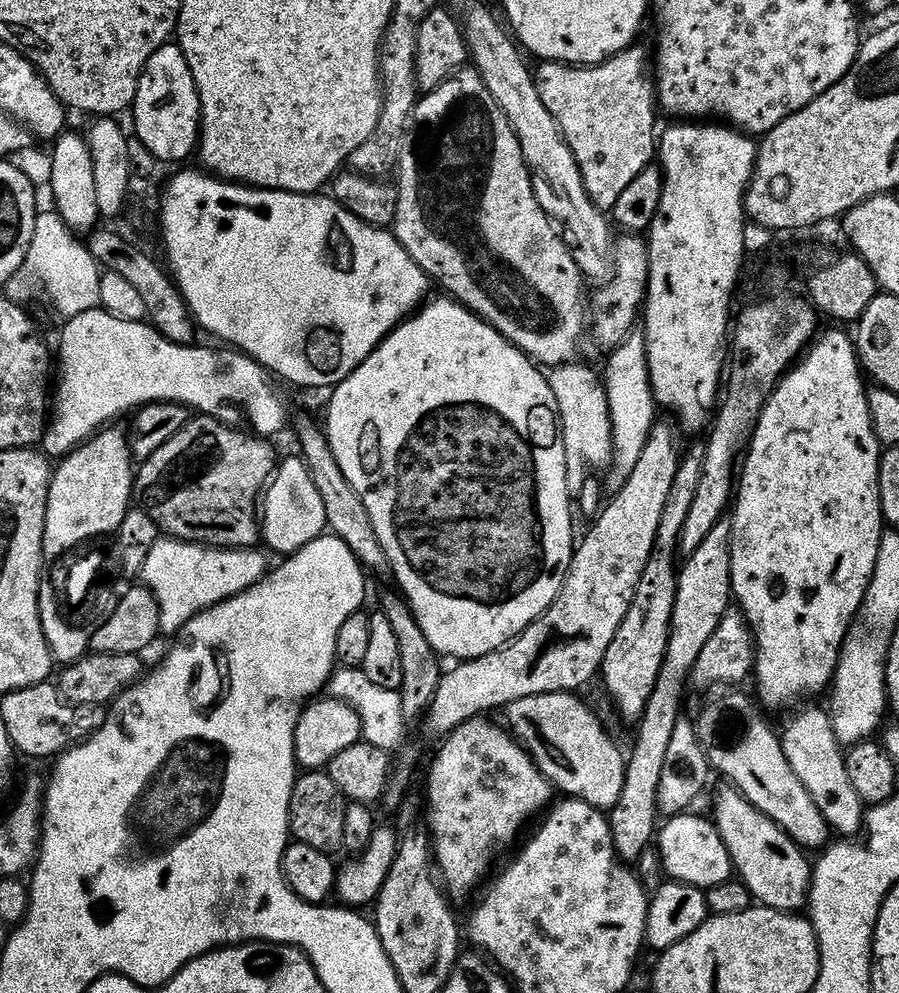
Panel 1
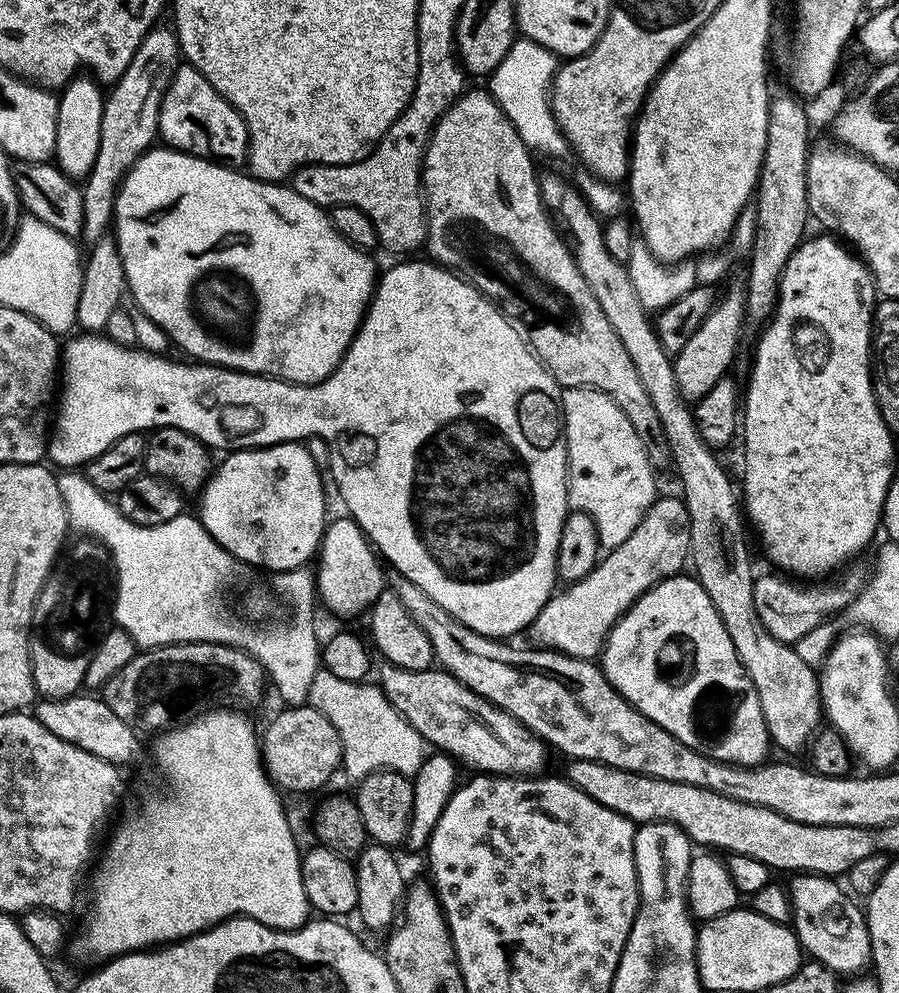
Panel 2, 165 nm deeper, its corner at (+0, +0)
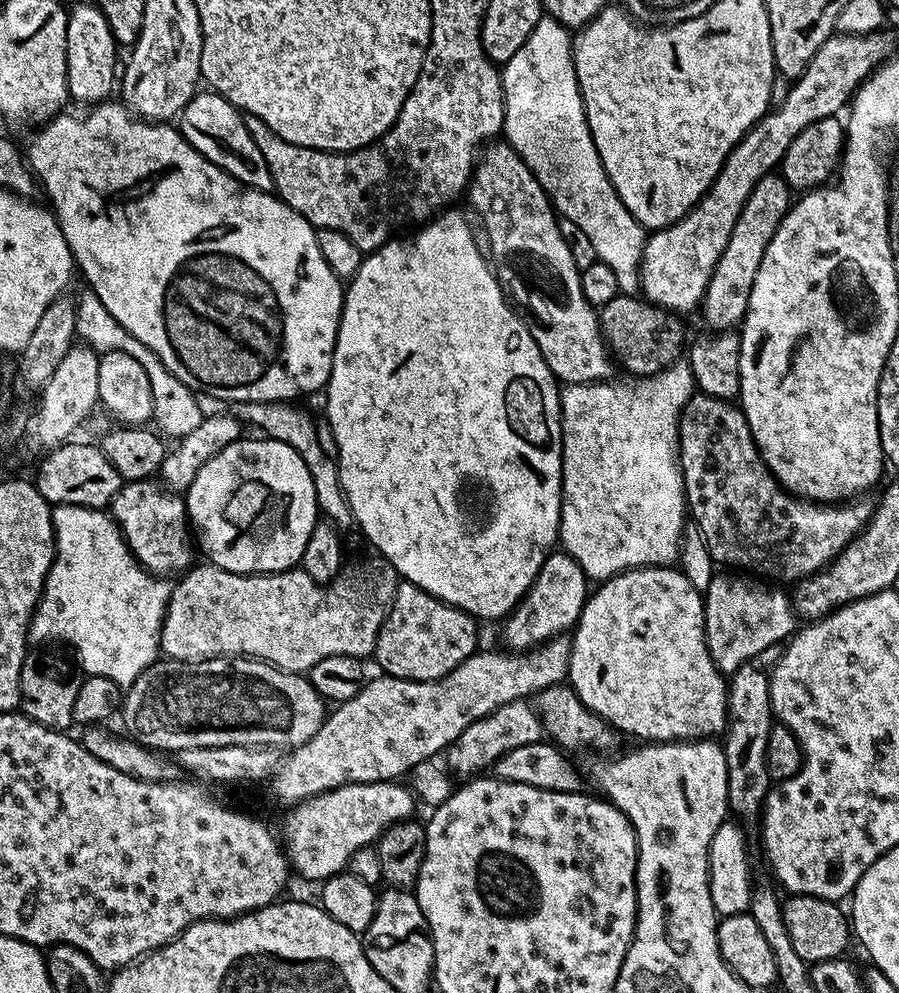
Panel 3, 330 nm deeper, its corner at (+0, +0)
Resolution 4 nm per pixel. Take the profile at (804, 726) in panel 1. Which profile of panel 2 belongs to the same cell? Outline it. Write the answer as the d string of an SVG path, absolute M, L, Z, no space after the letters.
M541 175L539 182L540 198L544 201L545 208L548 209L549 213L554 214L555 223L559 225L566 237L566 243L572 250L572 256L576 259L578 270L582 274L582 278L586 278L586 286L590 286L594 298L598 298L598 306L602 306L602 314L606 314L610 326L614 326L614 334L618 334L622 346L626 346L626 354L630 354L630 362L634 362L634 370L638 370L638 378L642 378L642 386L646 386L646 394L650 394L650 402L654 402L654 410L658 410L658 418L662 422L666 434L666 442L672 451L674 472L680 475L680 484L684 487L682 499L690 518L690 564L696 567L695 579L700 581L706 594L710 594L710 598L716 609L719 610L722 622L734 642L734 650L738 654L746 674L752 679L754 690L758 690L758 702L762 702L762 718L766 718L769 741L775 747L777 744L778 747L785 748L788 752L796 752L803 744L805 747L821 727L820 682L813 665L807 664L796 653L793 645L775 640L766 630L766 626L762 626L762 622L758 618L754 606L754 590L752 589L754 579L752 556L748 553L748 540L744 537L746 516L742 511L741 497L738 495L737 489L736 492L732 489L732 482L723 466L720 465L719 458L716 457L719 455L709 448L708 443L698 434L693 409L690 407L689 401L685 400L684 395L680 393L680 387L672 369L673 357L660 344L650 314L642 306L642 301L638 299L634 285L630 282L627 267L619 264L610 254L610 250L606 250L604 224L601 217L597 216L592 211L592 207L585 202L579 187L572 185L571 188L562 177Z

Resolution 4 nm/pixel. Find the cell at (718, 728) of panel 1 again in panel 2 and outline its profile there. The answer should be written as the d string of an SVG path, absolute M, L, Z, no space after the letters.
M684 575L670 576L655 584L629 606L608 632L598 663L604 669L604 677L614 690L618 690L618 694L622 694L622 698L646 714L646 718L662 726L662 730L674 734L678 742L698 750L703 756L753 768L755 764L763 764L769 759L770 749L768 727L766 718L762 718L758 690L754 690L752 679L746 674L734 650L734 642L710 594L706 594L699 580Z

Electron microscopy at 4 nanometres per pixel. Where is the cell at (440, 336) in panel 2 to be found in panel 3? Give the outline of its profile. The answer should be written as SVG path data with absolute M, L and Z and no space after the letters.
M445 211L439 218L413 231L416 233L412 240L393 238L378 251L367 253L356 277L347 281L344 308L340 311L340 325L332 355L332 373L326 385L326 419L337 442L335 459L352 519L356 524L360 523L365 538L376 547L375 551L396 567L397 577L481 621L500 622L515 610L530 590L539 568L553 551L560 534L560 388L534 342L529 325L520 321L521 313L510 303L482 248L480 253L475 234L464 225L463 214L452 211Z

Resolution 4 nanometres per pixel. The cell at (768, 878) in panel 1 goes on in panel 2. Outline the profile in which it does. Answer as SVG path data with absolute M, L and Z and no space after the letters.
M812 872L796 874L787 881L788 897L792 903L790 927L800 940L801 949L808 952L817 964L825 964L831 972L841 977L855 977L864 967L872 964L872 939L868 933L868 922L865 913L839 888L837 881L830 876L816 876Z

